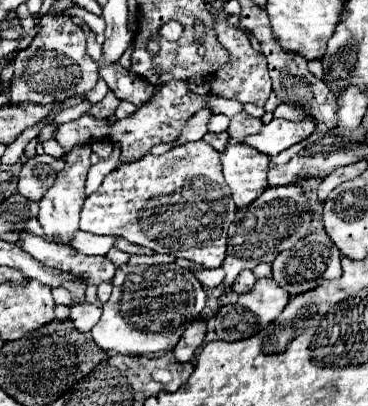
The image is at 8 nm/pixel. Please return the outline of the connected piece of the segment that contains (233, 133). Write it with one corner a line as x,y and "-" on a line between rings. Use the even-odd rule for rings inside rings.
241,111
241,113
237,113
235,117
231,117
231,123
229,123
227,133
229,133
231,141
239,143
241,139
245,139
245,135
253,135
253,133
257,133
261,127
263,127
263,121
261,121
261,119
255,119
255,117
247,115
245,111

